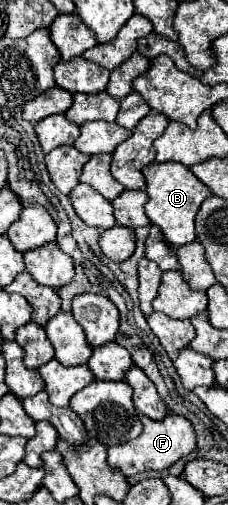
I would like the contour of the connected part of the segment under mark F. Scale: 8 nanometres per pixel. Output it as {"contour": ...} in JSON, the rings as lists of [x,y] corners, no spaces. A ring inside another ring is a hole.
{"contour":[[[167,413],[161,421],[153,421],[149,417],[141,417],[143,423],[143,433],[135,439],[129,439],[121,445],[109,447],[109,465],[113,465],[115,469],[119,469],[121,473],[129,475],[137,475],[143,471],[163,471],[169,465],[173,465],[177,459],[189,455],[195,449],[195,431],[191,421],[187,421],[181,415],[175,413]]]}

